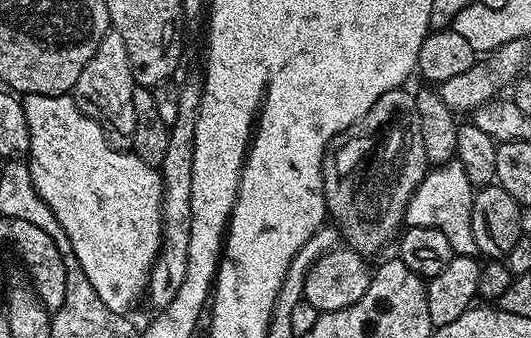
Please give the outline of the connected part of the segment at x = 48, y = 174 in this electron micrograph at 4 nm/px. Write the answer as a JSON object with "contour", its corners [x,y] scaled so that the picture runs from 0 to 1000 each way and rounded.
{"contour":[[[55,275],[43,290],[41,308],[49,346],[49,376],[56,399],[49,485],[53,512],[60,524],[60,541],[68,556],[68,571],[87,601],[87,612],[94,612],[94,624],[102,630],[102,648],[109,648],[109,660],[117,660],[117,683],[124,683],[124,707],[132,707],[132,731],[139,743],[139,754],[147,754],[147,778],[154,790],[154,802],[162,802],[162,825],[169,825],[177,861],[185,861],[185,885],[192,885],[192,896],[200,896],[200,908],[207,908],[211,926],[239,929],[243,923],[241,911],[262,879],[266,888],[273,876],[279,849],[279,805],[286,799],[286,784],[294,775],[294,757],[301,749],[305,577],[309,574],[309,536],[301,527],[301,503],[296,491],[267,482],[267,470],[260,470],[260,459],[252,450],[217,441],[198,411],[192,376],[185,376],[185,364],[177,364],[177,352],[169,352],[153,328],[134,284],[104,287],[102,281]]]}

